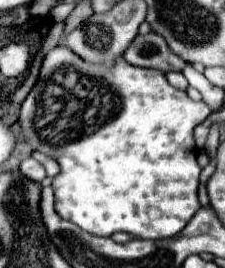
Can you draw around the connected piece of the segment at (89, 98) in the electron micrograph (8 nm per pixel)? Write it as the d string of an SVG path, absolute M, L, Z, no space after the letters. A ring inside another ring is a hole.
M57 45L45 55L39 79L21 105L19 127L29 147L53 157L61 167L53 177L59 217L101 237L123 231L135 239L157 241L177 235L201 207L197 201L201 167L197 165L193 129L209 113L207 103L193 101L185 91L169 85L157 69L129 65L123 57L115 59L113 67L103 67L81 59L65 45Z

